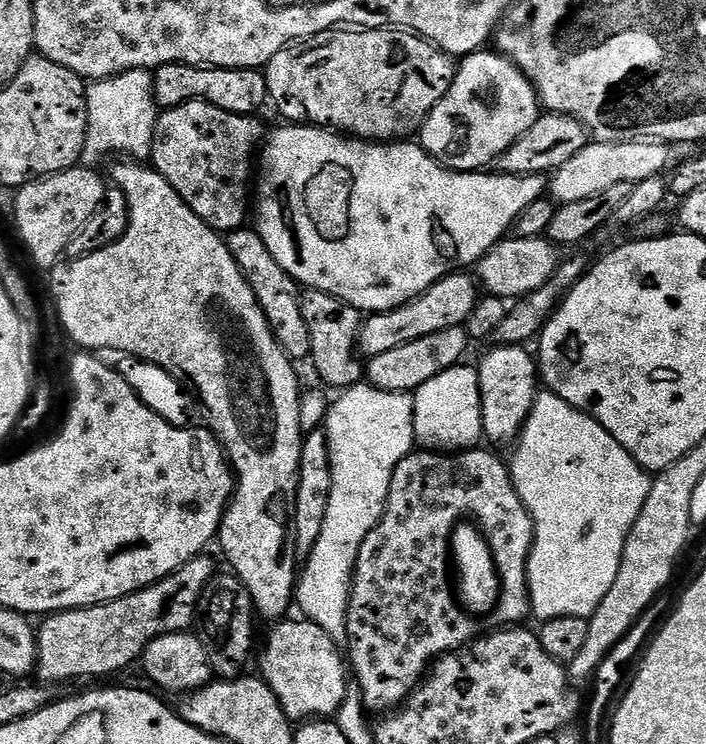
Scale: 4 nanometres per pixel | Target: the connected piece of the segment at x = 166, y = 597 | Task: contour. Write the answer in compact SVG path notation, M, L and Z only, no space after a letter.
M201 554L178 571L129 596L89 608L71 608L68 612L45 615L36 634L35 675L45 685L57 686L67 680L112 676L130 667L143 657L146 646L154 638L172 632L188 632L191 624L193 627L200 597L213 575L211 558L208 554Z

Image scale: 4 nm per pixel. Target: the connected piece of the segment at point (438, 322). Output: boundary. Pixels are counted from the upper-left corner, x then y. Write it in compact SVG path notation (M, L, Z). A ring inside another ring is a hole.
M453 274L442 277L434 286L430 286L417 300L411 300L391 312L378 312L369 315L363 321L358 337L358 348L371 358L378 354L386 354L386 350L394 350L398 346L406 346L406 342L414 342L418 338L426 338L426 334L438 334L442 330L450 330L464 326L482 299L481 289L477 281L468 274Z

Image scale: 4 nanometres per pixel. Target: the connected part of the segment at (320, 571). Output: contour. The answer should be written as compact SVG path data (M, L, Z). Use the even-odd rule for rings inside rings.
M367 382L355 384L354 387L341 391L340 396L331 401L328 410L328 419L326 421L326 433L328 438L329 462L332 464L333 486L330 490L329 505L326 506L325 522L322 523L321 534L313 546L313 552L307 561L302 564L302 571L299 573L296 582L296 595L294 597L295 607L301 608L303 615L311 620L313 624L322 626L322 630L326 630L326 634L330 634L330 638L335 644L344 646L348 643L348 631L346 630L346 622L348 621L348 599L352 597L352 576L356 572L356 559L362 550L362 542L366 542L366 534L370 534L370 530L374 530L374 526L382 518L385 506L388 505L388 495L390 494L390 478L394 478L394 470L398 466L398 462L402 462L410 453L414 451L416 444L416 435L414 434L414 402L412 396L406 392L387 392L386 390L378 390Z

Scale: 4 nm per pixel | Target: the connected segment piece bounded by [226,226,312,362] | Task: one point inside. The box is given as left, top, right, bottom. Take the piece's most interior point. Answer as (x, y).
(279, 295)

